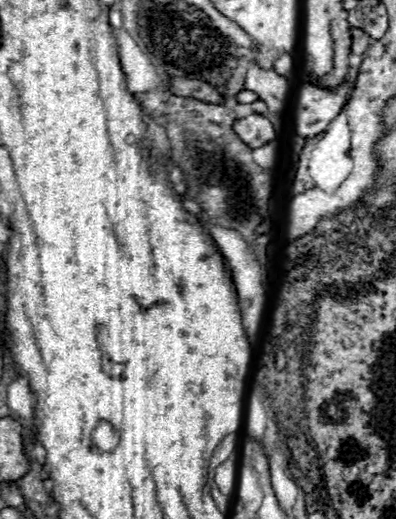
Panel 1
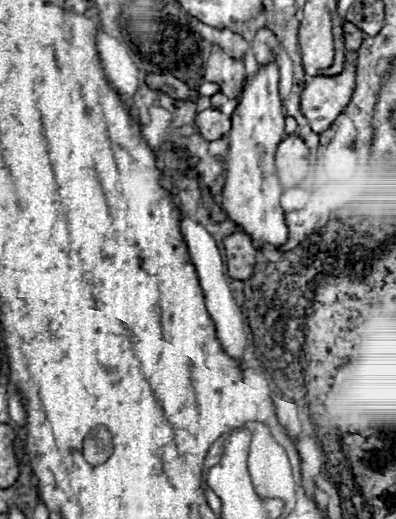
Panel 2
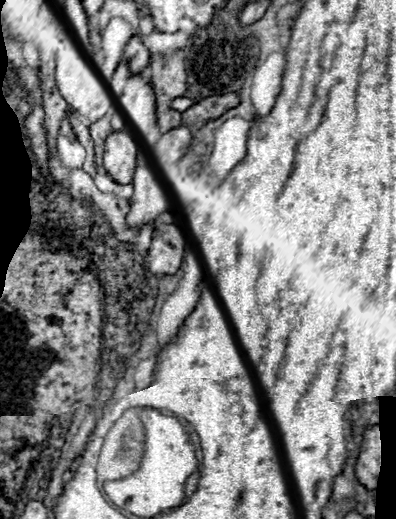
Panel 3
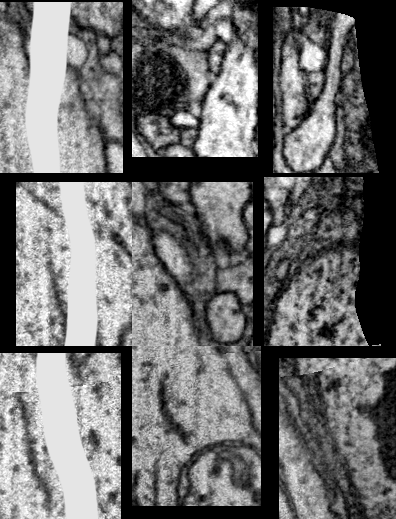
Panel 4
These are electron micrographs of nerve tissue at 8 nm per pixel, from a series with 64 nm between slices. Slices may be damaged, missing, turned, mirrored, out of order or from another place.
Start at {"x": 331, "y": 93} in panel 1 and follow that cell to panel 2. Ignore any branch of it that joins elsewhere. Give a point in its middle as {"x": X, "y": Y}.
{"x": 325, "y": 97}

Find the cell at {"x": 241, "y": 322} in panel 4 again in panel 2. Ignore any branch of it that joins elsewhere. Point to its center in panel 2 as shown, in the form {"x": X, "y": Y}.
{"x": 241, "y": 256}

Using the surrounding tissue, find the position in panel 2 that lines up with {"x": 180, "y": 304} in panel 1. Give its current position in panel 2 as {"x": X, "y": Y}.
{"x": 146, "y": 296}

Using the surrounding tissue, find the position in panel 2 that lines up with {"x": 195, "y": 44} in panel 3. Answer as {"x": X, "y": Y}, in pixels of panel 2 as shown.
{"x": 201, "y": 29}

